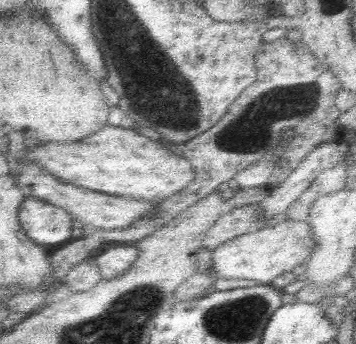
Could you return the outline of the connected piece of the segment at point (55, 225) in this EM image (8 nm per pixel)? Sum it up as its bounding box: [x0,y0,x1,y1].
[19,198,71,249]

